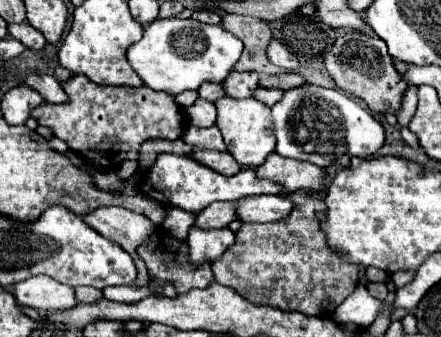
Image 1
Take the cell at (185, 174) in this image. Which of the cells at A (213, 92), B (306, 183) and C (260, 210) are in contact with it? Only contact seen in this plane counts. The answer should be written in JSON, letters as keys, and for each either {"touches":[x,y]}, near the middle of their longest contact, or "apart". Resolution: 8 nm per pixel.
{"A":"apart","B":{"touches":[270,180]},"C":{"touches":[261,194]}}

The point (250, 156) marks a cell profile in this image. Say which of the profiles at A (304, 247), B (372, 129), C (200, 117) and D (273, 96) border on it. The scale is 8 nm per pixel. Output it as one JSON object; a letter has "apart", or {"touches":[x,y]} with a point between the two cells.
{"A":"apart","B":{"touches":[273,128]},"C":{"touches":[215,112]},"D":{"touches":[261,102]}}

